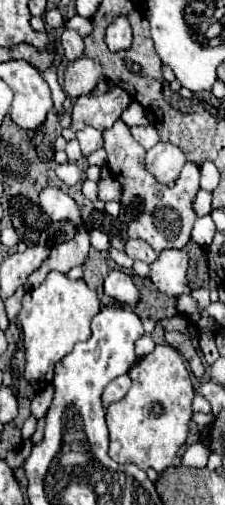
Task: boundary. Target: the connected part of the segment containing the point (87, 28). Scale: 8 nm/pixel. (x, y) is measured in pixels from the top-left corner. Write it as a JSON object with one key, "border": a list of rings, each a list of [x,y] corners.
{"border":[[[74,16],[74,18],[70,18],[66,24],[64,24],[66,28],[72,28],[72,30],[76,30],[82,38],[86,38],[86,36],[90,36],[92,34],[92,22],[88,20],[88,18],[82,18],[82,16]]]}

